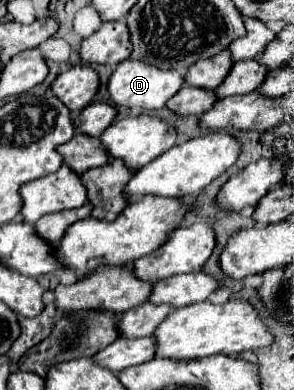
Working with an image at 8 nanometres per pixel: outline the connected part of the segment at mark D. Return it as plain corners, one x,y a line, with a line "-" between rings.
122,61
114,73
108,79
108,95
114,105
128,107
128,109
144,109
144,111
156,111
166,105
166,101
184,85
184,77
178,71
160,71
152,65
140,63
140,61

